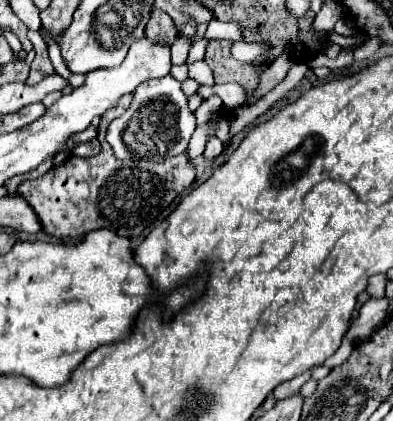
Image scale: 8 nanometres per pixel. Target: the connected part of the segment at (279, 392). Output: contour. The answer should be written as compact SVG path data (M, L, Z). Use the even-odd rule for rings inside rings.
M306 370L304 374L300 374L300 376L296 376L296 378L284 382L284 384L278 384L278 386L274 388L274 398L276 398L276 400L282 400L282 398L288 398L288 396L300 392L302 384L304 384L310 376L312 376L312 370Z

